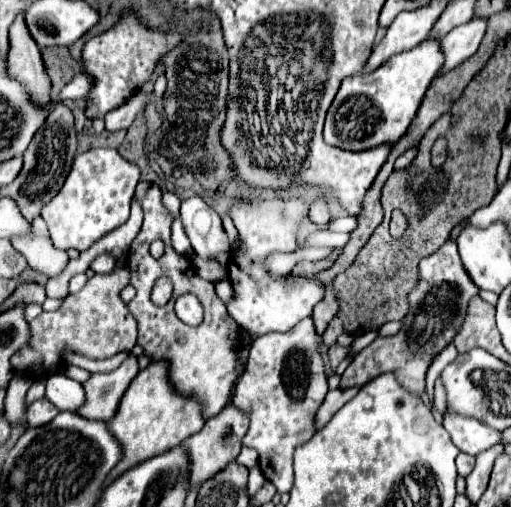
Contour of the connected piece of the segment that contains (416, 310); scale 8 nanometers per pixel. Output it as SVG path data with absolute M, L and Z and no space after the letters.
M448 238L434 254L420 260L420 280L408 294L410 310L402 320L400 332L394 336L376 338L368 348L364 348L342 374L340 388L364 386L372 378L390 370L396 374L396 380L404 390L414 396L422 396L426 390L426 372L430 364L460 332L468 312L468 302L478 292L480 288L472 282L460 260L456 240Z

